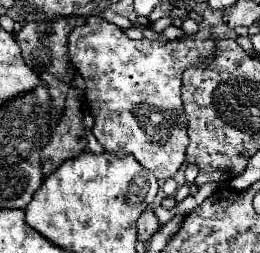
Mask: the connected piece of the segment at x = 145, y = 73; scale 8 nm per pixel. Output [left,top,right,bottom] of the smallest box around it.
[68,16,216,180]

